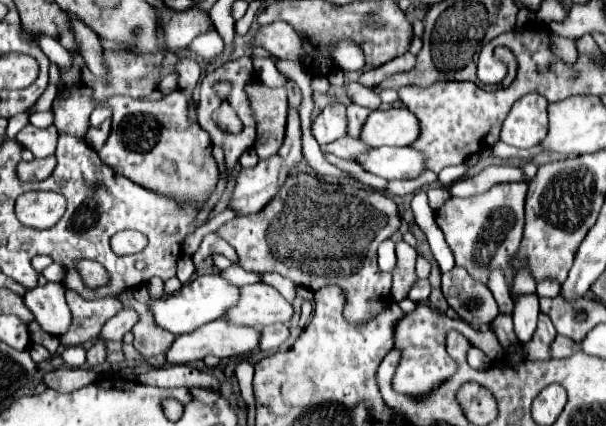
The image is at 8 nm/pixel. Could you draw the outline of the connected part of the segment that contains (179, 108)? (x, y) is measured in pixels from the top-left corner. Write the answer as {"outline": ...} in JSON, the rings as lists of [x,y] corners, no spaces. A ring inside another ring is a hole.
{"outline":[[[173,91],[157,101],[113,97],[103,103],[113,105],[111,133],[105,145],[97,151],[103,163],[151,191],[175,199],[191,199],[195,203],[207,199],[217,185],[219,169],[211,155],[209,133],[189,119],[189,101],[183,91]]]}

